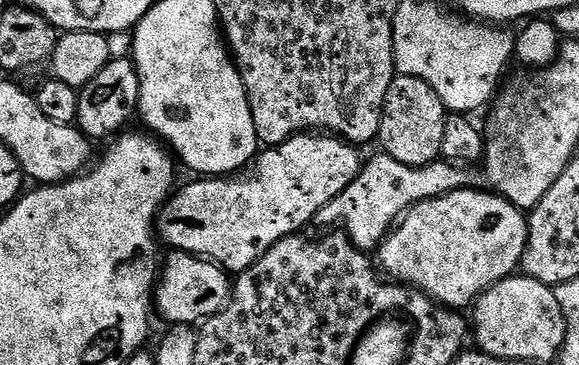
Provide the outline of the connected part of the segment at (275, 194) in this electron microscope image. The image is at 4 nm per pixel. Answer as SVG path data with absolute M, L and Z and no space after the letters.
M324 132L294 134L280 146L261 149L250 168L235 176L204 176L192 180L196 182L189 186L181 185L161 209L155 229L168 248L206 258L235 276L253 266L267 250L278 244L278 240L303 231L303 226L311 223L321 208L330 204L334 196L341 194L360 175L362 157L356 150L359 149L353 143Z

